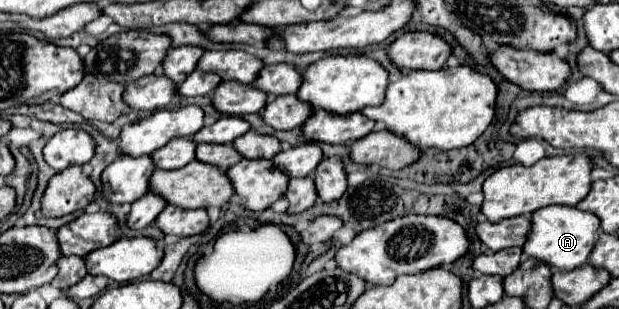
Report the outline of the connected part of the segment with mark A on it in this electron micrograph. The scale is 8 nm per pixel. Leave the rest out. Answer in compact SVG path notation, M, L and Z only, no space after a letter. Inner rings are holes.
M547 206L537 210L531 224L531 238L527 238L527 244L523 246L525 254L561 270L575 270L587 264L601 228L601 222L593 212L583 212L571 206Z

